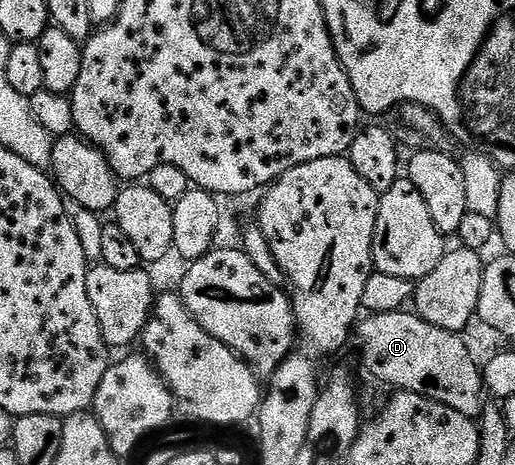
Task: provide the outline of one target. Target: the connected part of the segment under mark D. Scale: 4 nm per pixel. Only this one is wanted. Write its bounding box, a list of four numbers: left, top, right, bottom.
[356,311,484,418]

